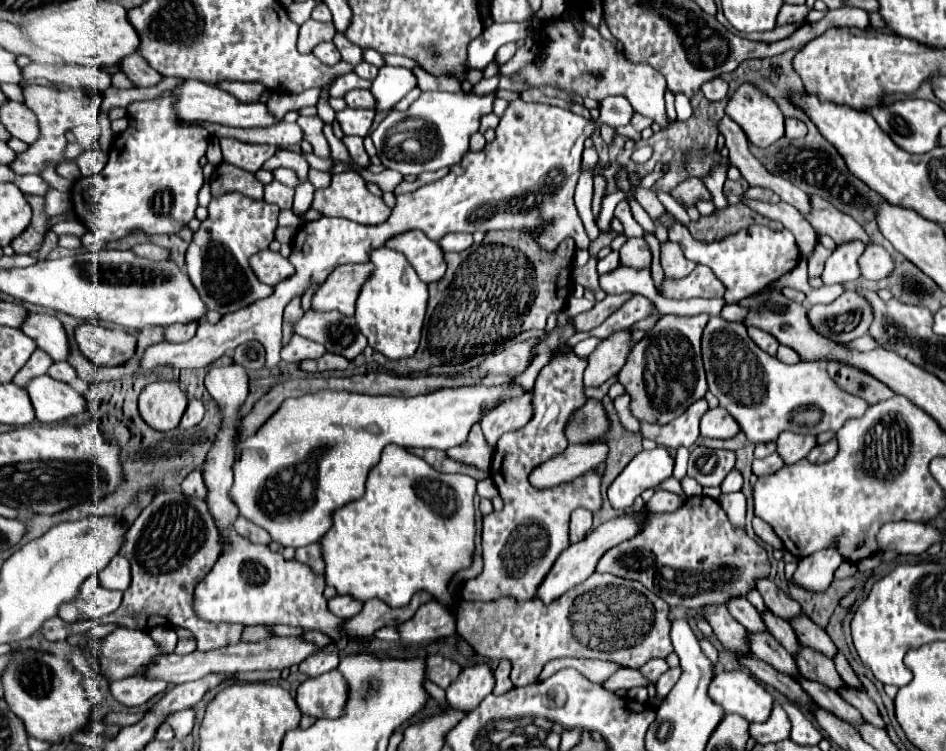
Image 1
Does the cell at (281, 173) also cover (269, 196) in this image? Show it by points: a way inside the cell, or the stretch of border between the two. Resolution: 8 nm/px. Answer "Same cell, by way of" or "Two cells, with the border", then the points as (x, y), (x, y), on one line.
Two cells, with the border (275, 179), (278, 182), (281, 182), (282, 184), (285, 184), (286, 186), (293, 188), (294, 190)

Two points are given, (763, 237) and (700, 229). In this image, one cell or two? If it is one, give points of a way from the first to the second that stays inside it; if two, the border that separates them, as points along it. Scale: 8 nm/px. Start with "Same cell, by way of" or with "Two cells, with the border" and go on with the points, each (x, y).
Two cells, with the border (686, 227), (696, 240), (706, 242), (722, 240), (722, 238), (727, 238), (753, 225), (764, 225), (775, 231), (780, 231), (784, 228)

